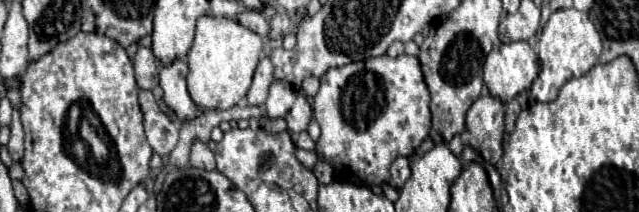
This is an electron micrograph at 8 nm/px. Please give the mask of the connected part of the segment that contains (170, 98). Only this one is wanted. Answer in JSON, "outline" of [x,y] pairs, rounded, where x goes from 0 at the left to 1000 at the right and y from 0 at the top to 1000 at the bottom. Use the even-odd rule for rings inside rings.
{"outline":[[[280,278],[261,316],[252,316],[249,401],[255,420],[255,476],[261,486],[261,505],[283,571],[299,571],[305,552],[311,552],[318,524],[296,458],[290,363],[293,363],[293,297]]]}

